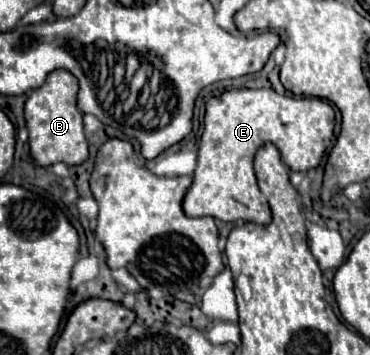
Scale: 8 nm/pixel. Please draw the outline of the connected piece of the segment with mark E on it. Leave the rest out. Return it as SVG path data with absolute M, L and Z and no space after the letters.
M272 88L260 90L228 90L222 96L210 98L206 102L206 118L204 118L204 134L198 150L198 166L194 172L194 182L184 198L184 212L188 216L212 216L224 222L254 222L254 224L270 224L270 208L260 194L256 174L254 174L254 156L258 148L266 142L274 142L282 150L282 158L286 164L294 164L294 172L308 172L322 162L324 152L332 146L334 140L334 124L336 114L334 108L320 98L292 98L280 96Z

